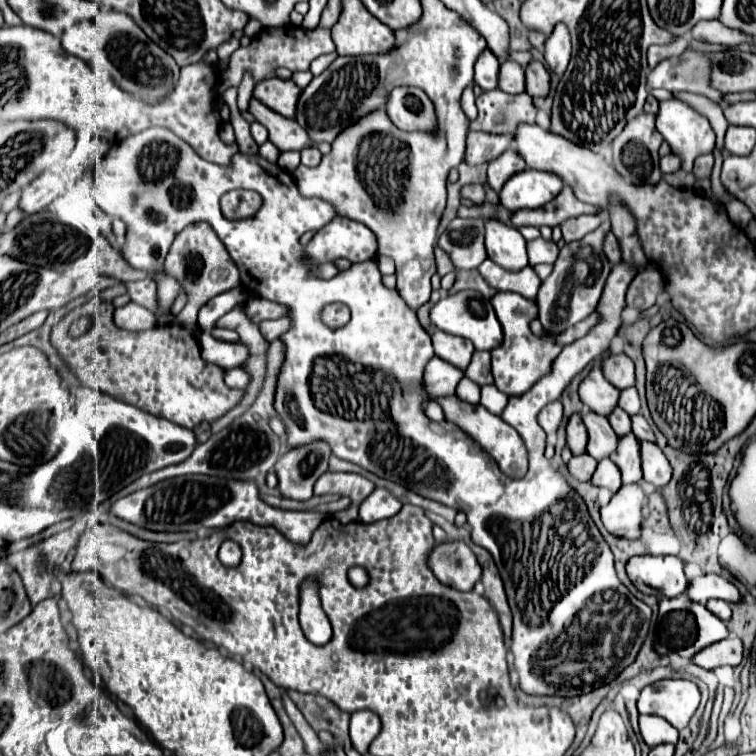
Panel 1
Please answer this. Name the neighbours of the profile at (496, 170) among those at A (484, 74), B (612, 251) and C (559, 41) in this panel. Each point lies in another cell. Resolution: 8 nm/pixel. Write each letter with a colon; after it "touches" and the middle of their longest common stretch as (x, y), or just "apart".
A: apart
B: apart
C: apart

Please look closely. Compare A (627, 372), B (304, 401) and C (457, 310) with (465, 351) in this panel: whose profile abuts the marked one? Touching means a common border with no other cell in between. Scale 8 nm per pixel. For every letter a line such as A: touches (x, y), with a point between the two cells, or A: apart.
A: apart
B: touches (431, 343)
C: touches (456, 335)

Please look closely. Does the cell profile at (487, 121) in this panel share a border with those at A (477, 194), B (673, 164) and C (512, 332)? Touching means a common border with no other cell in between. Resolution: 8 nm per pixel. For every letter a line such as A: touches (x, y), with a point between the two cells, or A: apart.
A: apart
B: apart
C: apart

